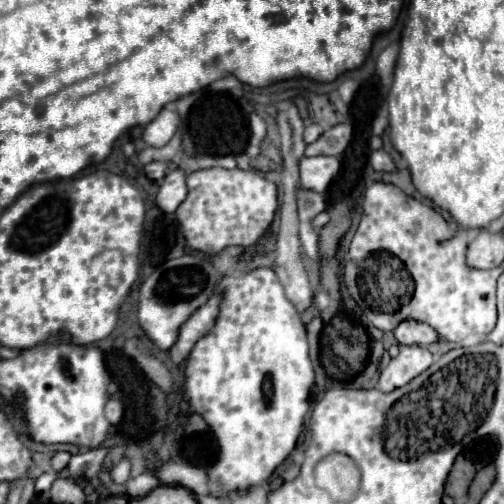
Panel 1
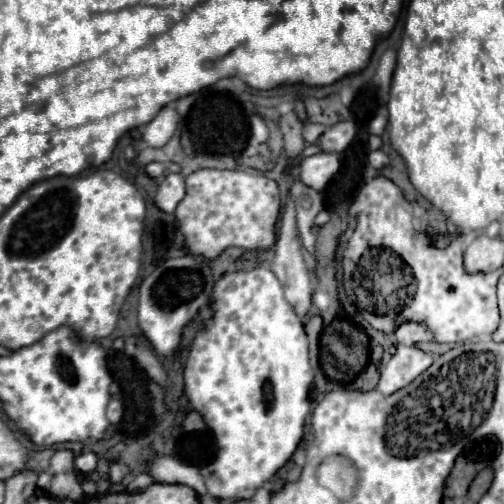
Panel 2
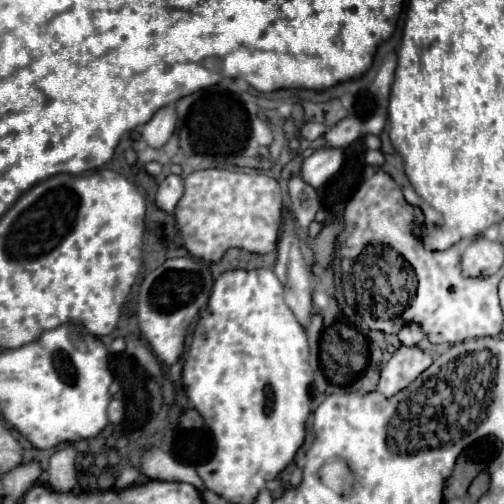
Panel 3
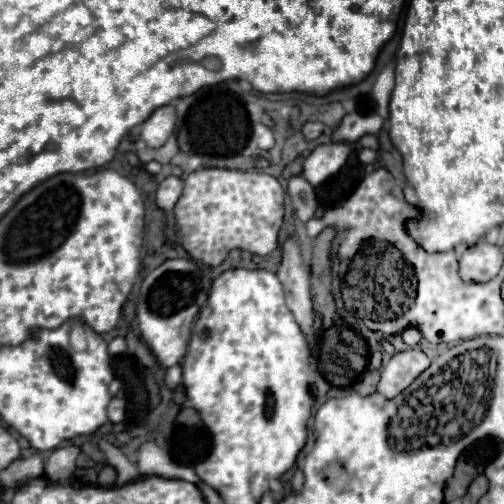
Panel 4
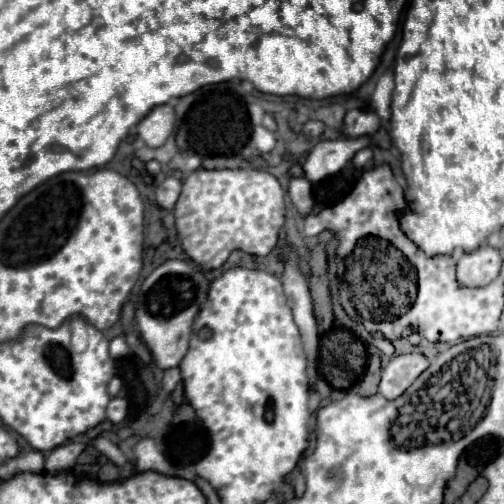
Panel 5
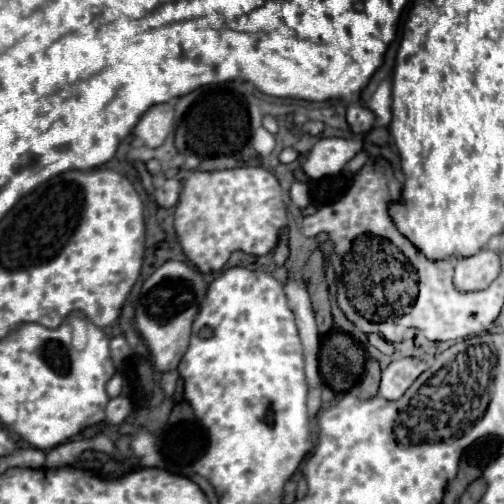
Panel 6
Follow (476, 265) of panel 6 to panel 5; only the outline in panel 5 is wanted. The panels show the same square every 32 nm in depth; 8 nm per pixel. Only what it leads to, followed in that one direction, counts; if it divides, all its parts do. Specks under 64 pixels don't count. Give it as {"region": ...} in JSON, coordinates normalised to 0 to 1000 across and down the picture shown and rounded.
{"region":[[[956,484],[937,504],[917,504],[905,520],[905,556],[921,571],[952,571],[972,563],[996,528],[996,504]]]}

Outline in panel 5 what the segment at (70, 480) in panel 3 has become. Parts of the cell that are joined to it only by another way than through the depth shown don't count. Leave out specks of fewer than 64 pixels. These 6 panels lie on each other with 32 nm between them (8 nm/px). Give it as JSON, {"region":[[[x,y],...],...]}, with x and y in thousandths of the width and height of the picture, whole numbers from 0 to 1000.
{"region":[[[139,877],[127,885],[107,889],[95,909],[91,909],[91,933],[95,937],[119,937],[119,933],[143,933],[151,909],[159,905],[159,897],[171,889],[171,881],[163,877]]]}

